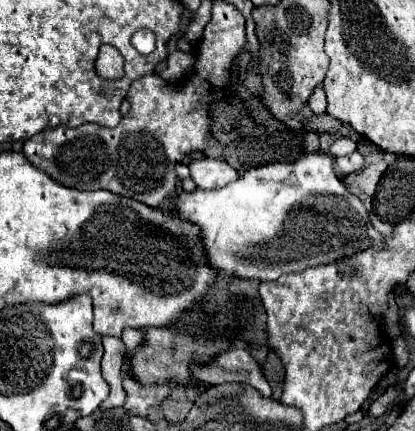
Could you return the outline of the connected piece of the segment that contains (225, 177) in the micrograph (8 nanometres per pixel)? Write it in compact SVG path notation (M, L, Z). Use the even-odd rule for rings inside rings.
M209 157L191 161L189 169L191 169L191 179L201 189L225 187L227 183L231 183L239 177L239 173L225 161L217 161L217 159L209 159Z

